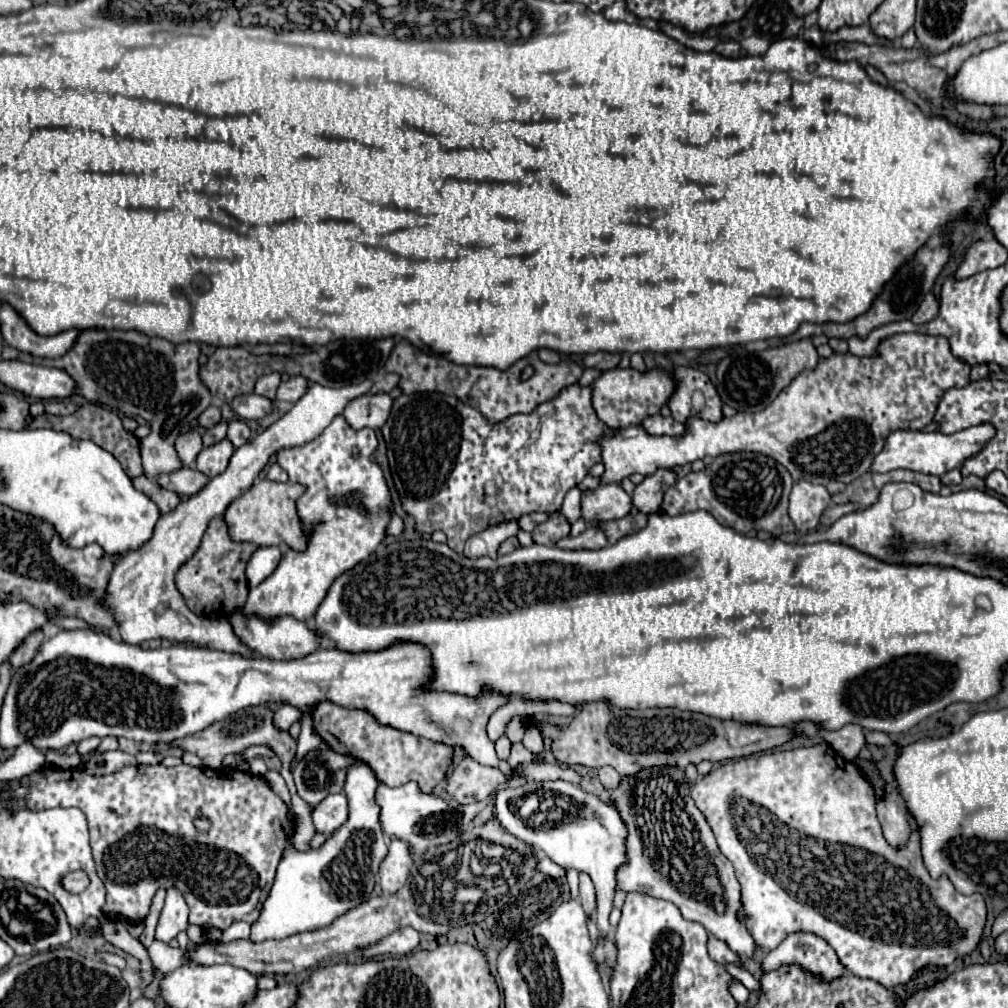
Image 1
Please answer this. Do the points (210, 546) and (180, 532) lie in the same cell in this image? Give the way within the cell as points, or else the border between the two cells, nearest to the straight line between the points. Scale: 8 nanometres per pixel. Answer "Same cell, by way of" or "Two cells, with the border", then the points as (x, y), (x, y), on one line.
Two cells, with the border (221, 517), (210, 520), (194, 557), (187, 565), (182, 566), (178, 570), (175, 581), (180, 594), (184, 597), (186, 606), (194, 614), (228, 619)

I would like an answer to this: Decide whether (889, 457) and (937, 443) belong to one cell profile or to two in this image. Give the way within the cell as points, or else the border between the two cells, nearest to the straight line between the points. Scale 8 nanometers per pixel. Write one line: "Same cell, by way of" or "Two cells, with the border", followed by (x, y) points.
Same cell, by way of (921, 456)

